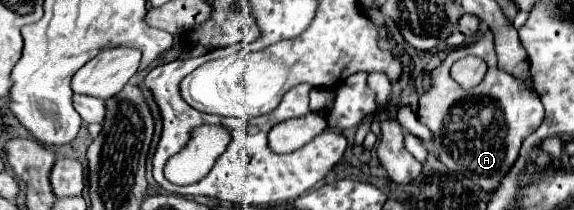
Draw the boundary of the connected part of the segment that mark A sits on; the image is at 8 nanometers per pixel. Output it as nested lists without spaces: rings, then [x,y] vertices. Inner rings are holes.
[[[490,29],[474,45],[450,51],[442,65],[432,69],[430,83],[430,89],[420,95],[418,121],[432,131],[434,149],[440,161],[454,173],[458,173],[460,167],[462,175],[476,181],[482,189],[496,189],[500,177],[508,171],[508,165],[516,161],[524,137],[534,133],[544,119],[544,107],[534,83],[530,79],[518,79],[508,71],[504,73],[504,69],[498,67],[494,33]],[[466,55],[476,55],[488,65],[484,81],[472,89],[462,89],[450,75],[450,67]]]

